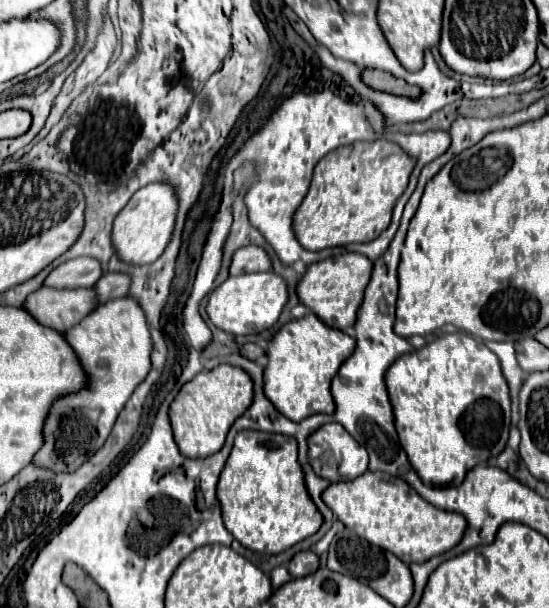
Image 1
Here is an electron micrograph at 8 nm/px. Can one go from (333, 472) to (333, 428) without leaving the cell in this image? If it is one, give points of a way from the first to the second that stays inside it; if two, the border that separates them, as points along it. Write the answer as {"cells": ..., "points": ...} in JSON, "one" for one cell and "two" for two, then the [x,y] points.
{"cells":"one","points":[[336,460]]}

